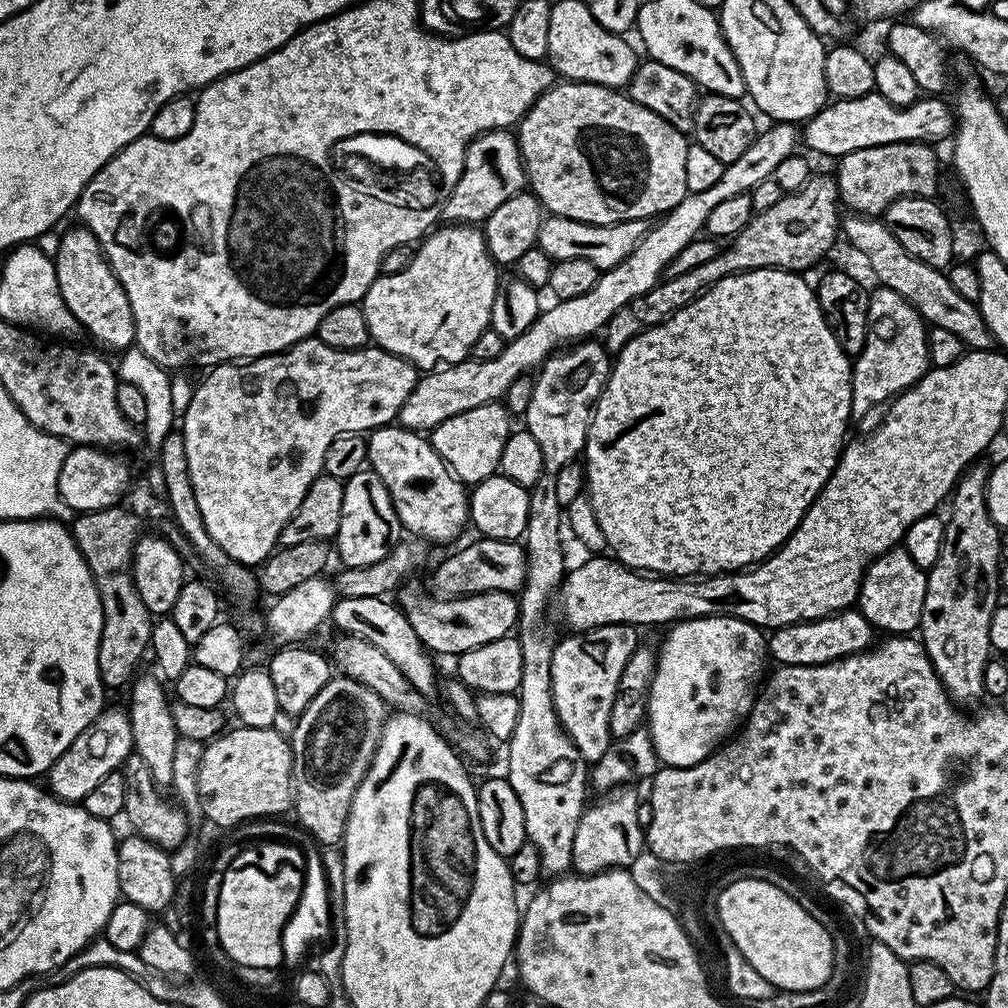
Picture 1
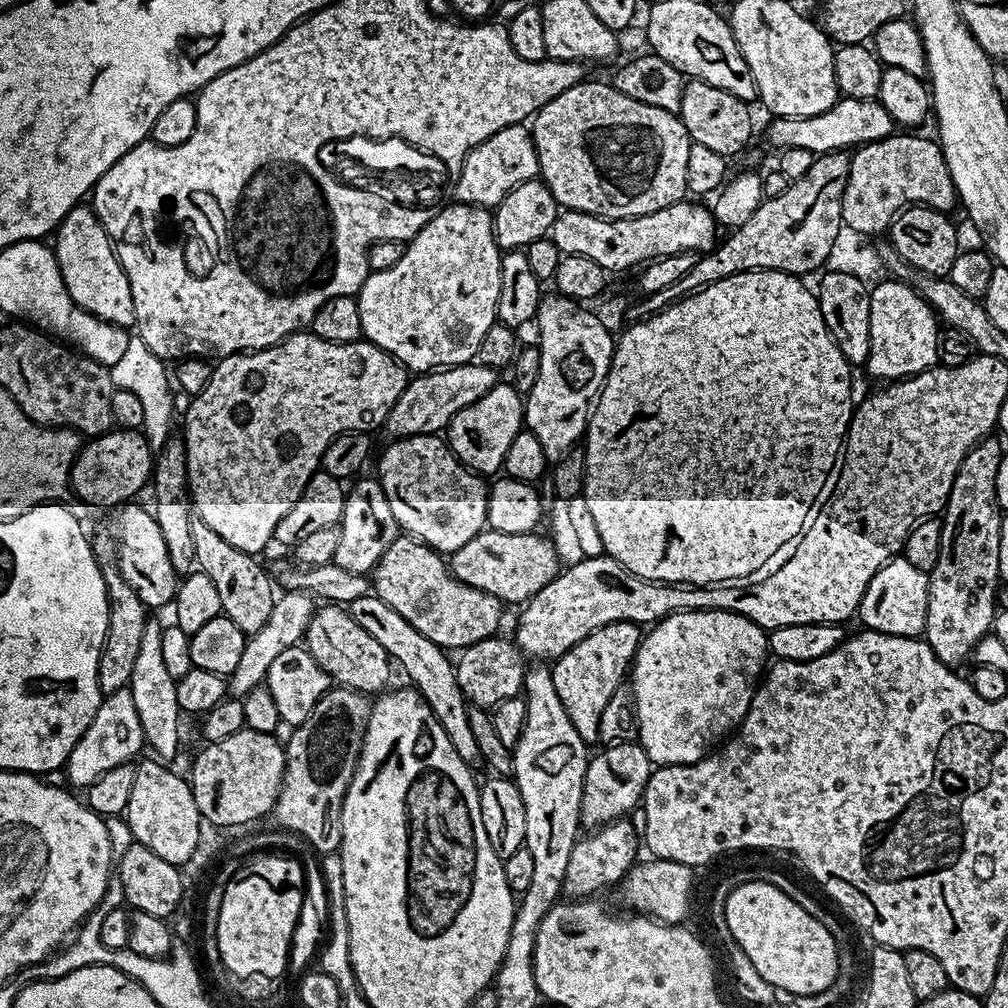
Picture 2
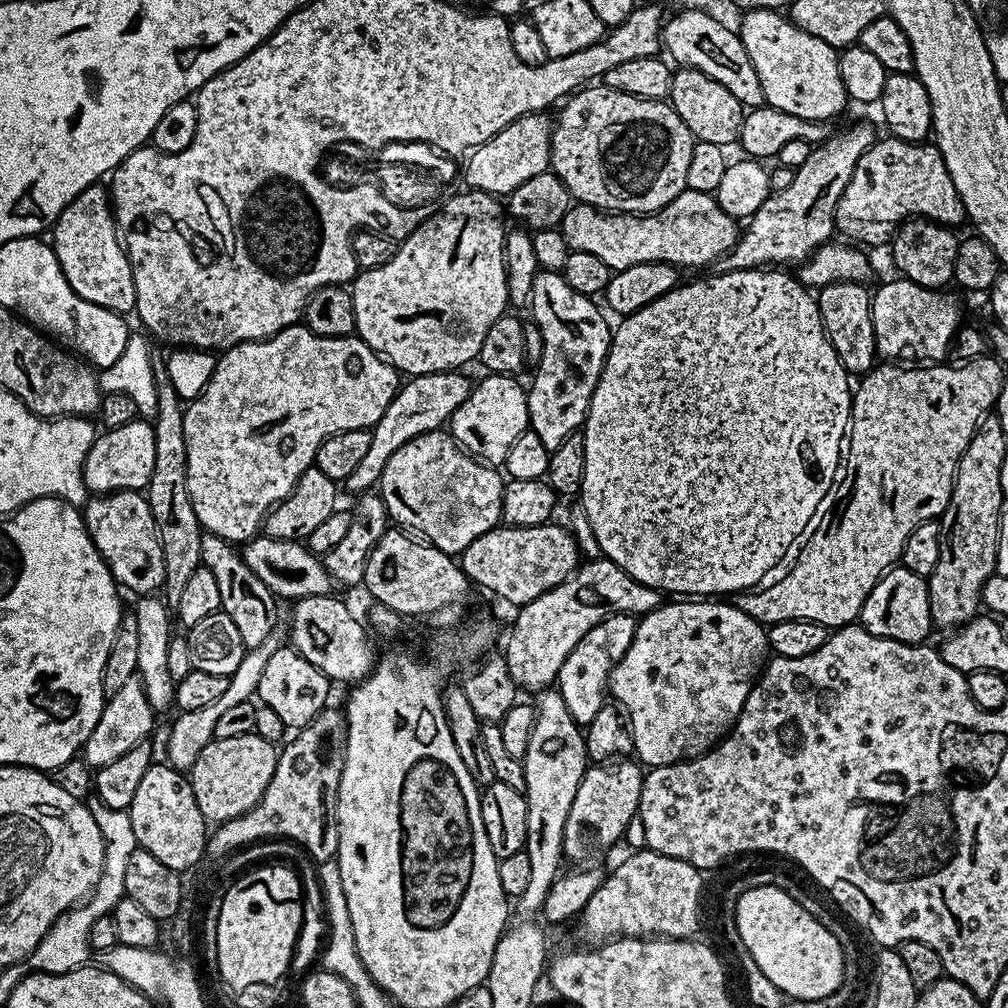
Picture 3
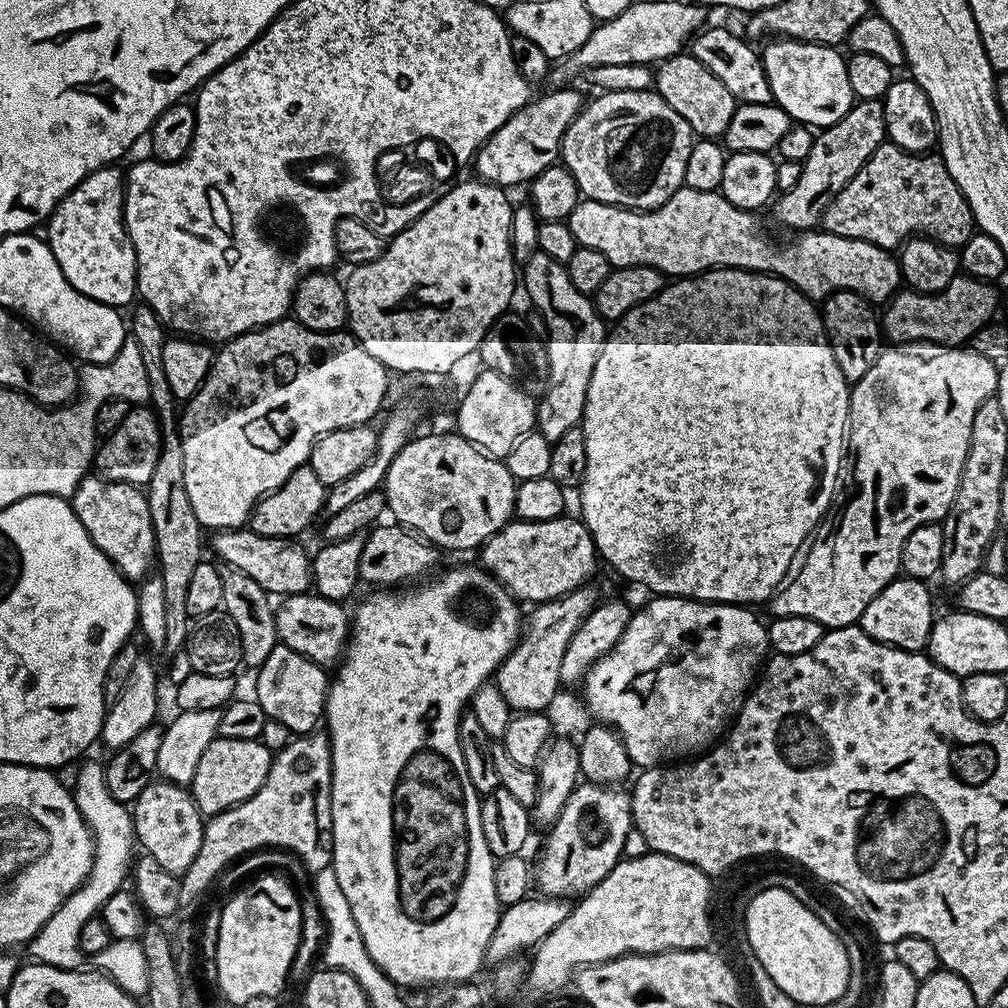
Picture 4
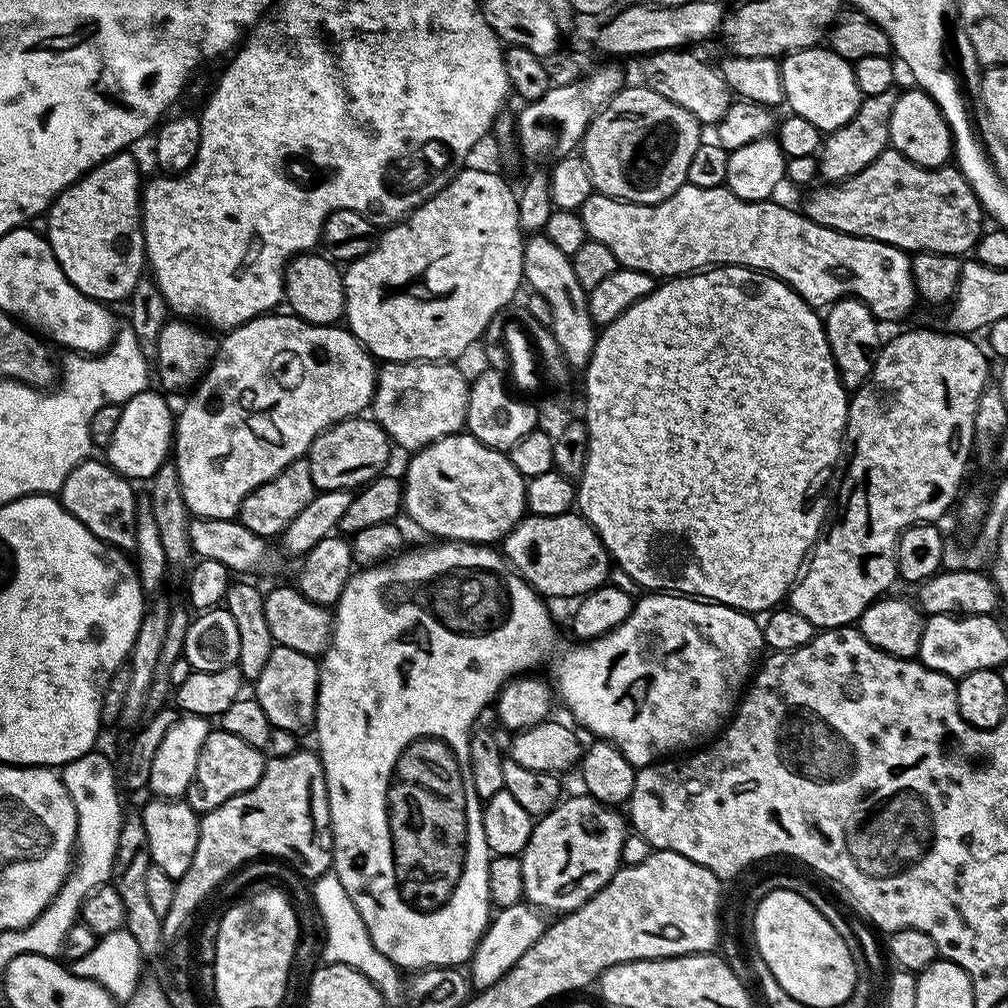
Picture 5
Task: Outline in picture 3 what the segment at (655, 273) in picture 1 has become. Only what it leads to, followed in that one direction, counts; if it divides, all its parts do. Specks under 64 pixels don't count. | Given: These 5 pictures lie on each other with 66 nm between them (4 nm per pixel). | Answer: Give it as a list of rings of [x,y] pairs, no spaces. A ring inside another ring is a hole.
[[[460,370],[426,373],[401,383],[396,389],[396,397],[390,406],[386,406],[386,414],[382,414],[382,418],[378,418],[376,425],[370,429],[372,441],[362,462],[355,468],[354,474],[342,481],[343,491],[344,488],[355,494],[373,491],[379,485],[382,470],[386,470],[386,462],[390,462],[390,454],[394,454],[394,450],[422,434],[443,429],[451,421],[454,410],[458,410],[458,406],[462,406],[472,393],[473,381],[467,380],[462,373]]]

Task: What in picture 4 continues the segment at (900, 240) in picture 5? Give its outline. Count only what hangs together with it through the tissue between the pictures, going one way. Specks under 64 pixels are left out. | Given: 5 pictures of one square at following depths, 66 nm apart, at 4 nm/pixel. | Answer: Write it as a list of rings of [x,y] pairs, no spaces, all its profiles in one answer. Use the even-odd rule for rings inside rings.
[[[891,142],[880,144],[866,166],[862,166],[862,170],[858,170],[858,174],[854,174],[854,178],[850,178],[850,182],[846,182],[846,186],[832,198],[830,206],[824,211],[822,228],[842,238],[865,240],[889,250],[899,249],[905,241],[917,234],[923,234],[939,244],[946,244],[949,248],[959,249],[977,231],[970,202],[966,202],[964,191],[958,182],[954,182],[943,159],[936,154],[907,152]]]

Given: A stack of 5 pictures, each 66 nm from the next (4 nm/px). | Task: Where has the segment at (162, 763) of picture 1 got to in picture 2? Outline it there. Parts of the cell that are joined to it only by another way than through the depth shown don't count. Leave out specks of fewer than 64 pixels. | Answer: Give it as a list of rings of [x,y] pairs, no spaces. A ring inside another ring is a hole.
[[[149,618],[146,622],[146,630],[142,630],[142,642],[138,645],[138,658],[134,662],[134,674],[130,678],[128,687],[132,689],[134,706],[138,709],[138,722],[142,722],[144,731],[144,743],[150,749],[153,748],[155,755],[161,761],[172,762],[176,756],[176,751],[180,748],[180,719],[182,713],[178,706],[178,690],[174,678],[170,678],[170,673],[166,670],[166,661],[162,659],[162,634],[164,628],[156,621],[156,618]]]

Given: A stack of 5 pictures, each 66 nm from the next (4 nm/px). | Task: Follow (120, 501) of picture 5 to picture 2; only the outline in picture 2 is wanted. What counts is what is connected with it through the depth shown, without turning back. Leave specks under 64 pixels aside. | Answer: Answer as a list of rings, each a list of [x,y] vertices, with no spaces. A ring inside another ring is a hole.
[[[140,502],[121,504],[114,512],[116,516],[114,535],[120,573],[122,578],[126,578],[128,585],[136,591],[145,608],[155,610],[164,608],[167,604],[169,607],[176,599],[178,575],[173,563],[170,562],[166,541],[162,538],[162,532],[153,513],[147,507],[144,509],[142,505],[136,503]]]

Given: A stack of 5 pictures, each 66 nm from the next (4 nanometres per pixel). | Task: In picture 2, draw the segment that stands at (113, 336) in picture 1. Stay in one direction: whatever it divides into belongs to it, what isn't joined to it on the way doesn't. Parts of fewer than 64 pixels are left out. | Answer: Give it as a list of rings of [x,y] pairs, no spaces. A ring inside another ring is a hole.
[[[81,202],[64,216],[60,227],[55,229],[54,251],[60,273],[70,298],[82,310],[108,324],[128,330],[136,323],[134,294],[130,294],[130,282],[116,257],[116,250],[106,230],[100,224],[95,210]]]

